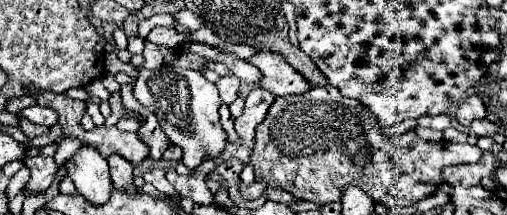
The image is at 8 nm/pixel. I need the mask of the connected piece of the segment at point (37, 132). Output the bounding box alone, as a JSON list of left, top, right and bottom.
[19,114,49,138]

